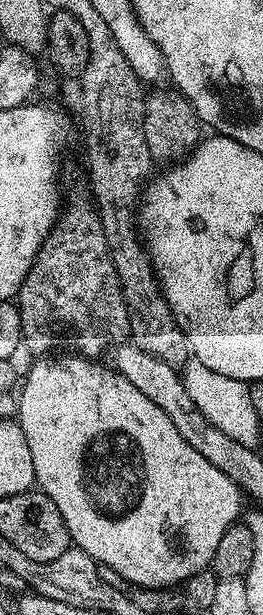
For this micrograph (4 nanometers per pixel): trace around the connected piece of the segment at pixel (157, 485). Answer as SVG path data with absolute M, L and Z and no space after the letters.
M40 356L28 370L28 375L23 375L22 385L18 390L18 421L22 432L26 436L26 444L30 444L30 456L34 459L34 472L36 473L36 486L43 490L50 500L62 512L62 520L66 520L66 528L72 537L72 546L88 553L90 557L105 571L117 574L117 579L125 578L136 586L145 586L148 590L160 590L163 586L179 587L190 576L209 569L212 565L214 548L218 548L218 540L241 517L242 507L246 502L245 495L226 472L218 472L206 456L194 452L186 440L182 440L178 428L170 424L170 416L158 408L158 404L152 403L126 376L122 376L111 365L103 366L103 361L82 358L79 356Z

